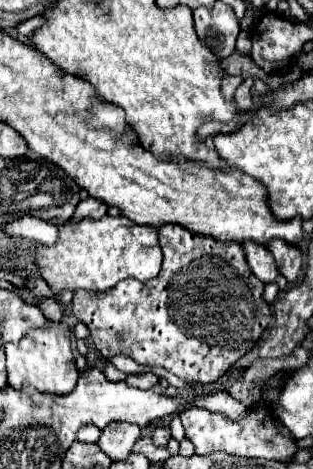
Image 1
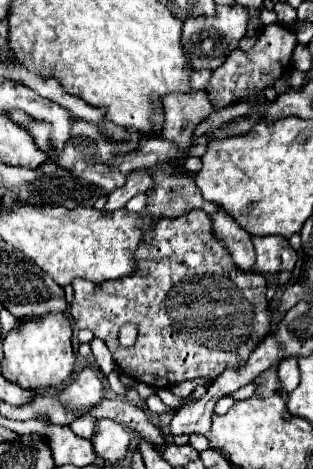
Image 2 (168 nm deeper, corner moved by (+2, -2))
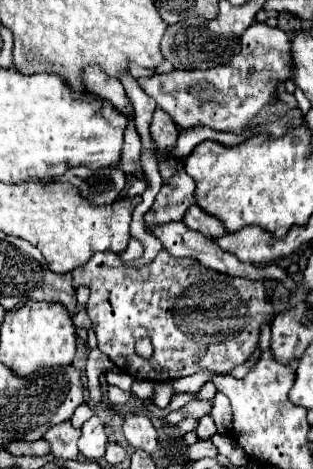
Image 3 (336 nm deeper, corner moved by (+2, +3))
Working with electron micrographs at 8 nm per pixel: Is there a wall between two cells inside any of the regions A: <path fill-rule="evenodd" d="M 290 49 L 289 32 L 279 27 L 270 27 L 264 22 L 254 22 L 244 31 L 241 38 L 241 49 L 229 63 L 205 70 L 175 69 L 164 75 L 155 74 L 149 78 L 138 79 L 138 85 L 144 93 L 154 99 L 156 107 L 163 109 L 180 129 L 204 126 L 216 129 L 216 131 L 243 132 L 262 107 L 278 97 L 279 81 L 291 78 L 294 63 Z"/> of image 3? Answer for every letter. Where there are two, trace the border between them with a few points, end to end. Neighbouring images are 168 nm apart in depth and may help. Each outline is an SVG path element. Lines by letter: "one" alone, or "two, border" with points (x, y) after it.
A: one

